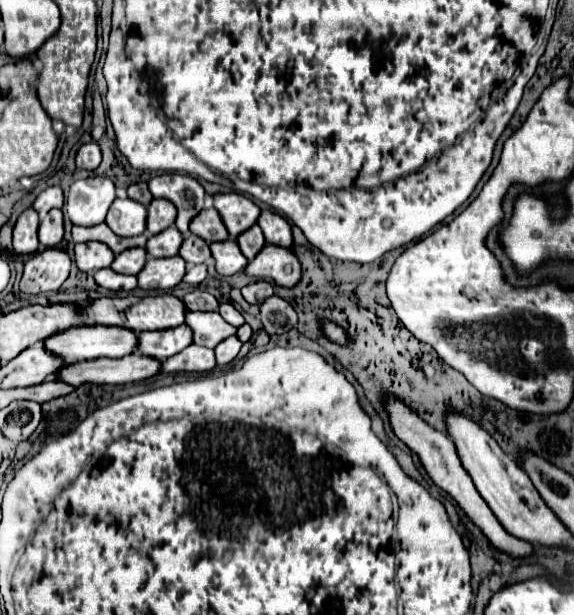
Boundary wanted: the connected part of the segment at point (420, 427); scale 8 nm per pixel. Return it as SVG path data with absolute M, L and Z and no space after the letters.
M392 395L386 397L386 409L388 409L390 423L392 423L392 429L394 429L396 437L398 437L402 443L406 443L412 451L418 453L420 461L424 463L424 467L426 467L428 475L434 479L434 483L436 483L438 487L442 487L446 493L450 493L450 495L458 501L458 505L460 505L460 507L466 511L466 515L482 529L482 533L496 545L496 549L500 549L500 551L512 555L512 557L516 557L516 559L528 557L528 555L532 553L532 545L530 545L528 541L522 541L522 539L518 539L518 537L512 537L510 533L506 533L506 531L502 529L502 525L496 521L494 513L488 509L488 505L484 503L484 499L482 499L480 493L476 491L472 479L468 477L468 471L464 469L464 465L462 465L462 461L460 461L460 457L458 457L456 447L452 445L452 441L450 441L444 433L432 429L430 425L424 425L424 421L422 421L416 413L412 413L406 405L402 405L400 401L396 401Z

